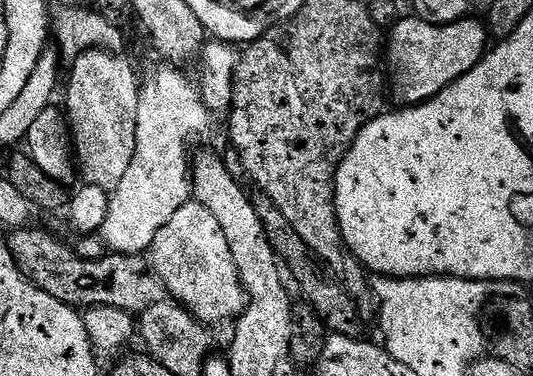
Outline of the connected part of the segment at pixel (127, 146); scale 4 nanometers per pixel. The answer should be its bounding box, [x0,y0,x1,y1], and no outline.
[64,48,139,190]

